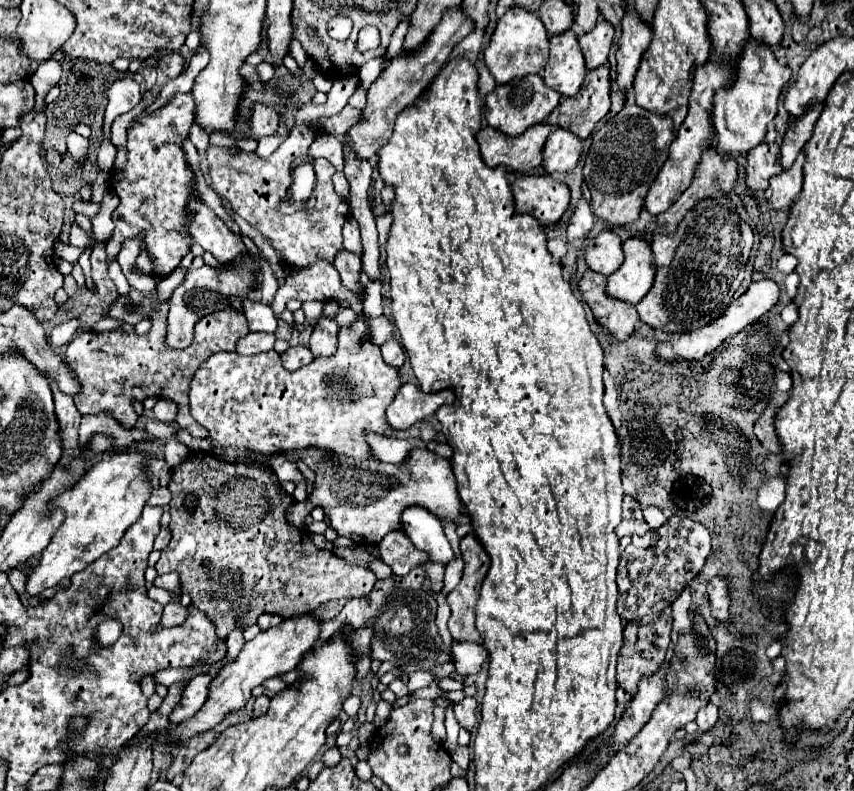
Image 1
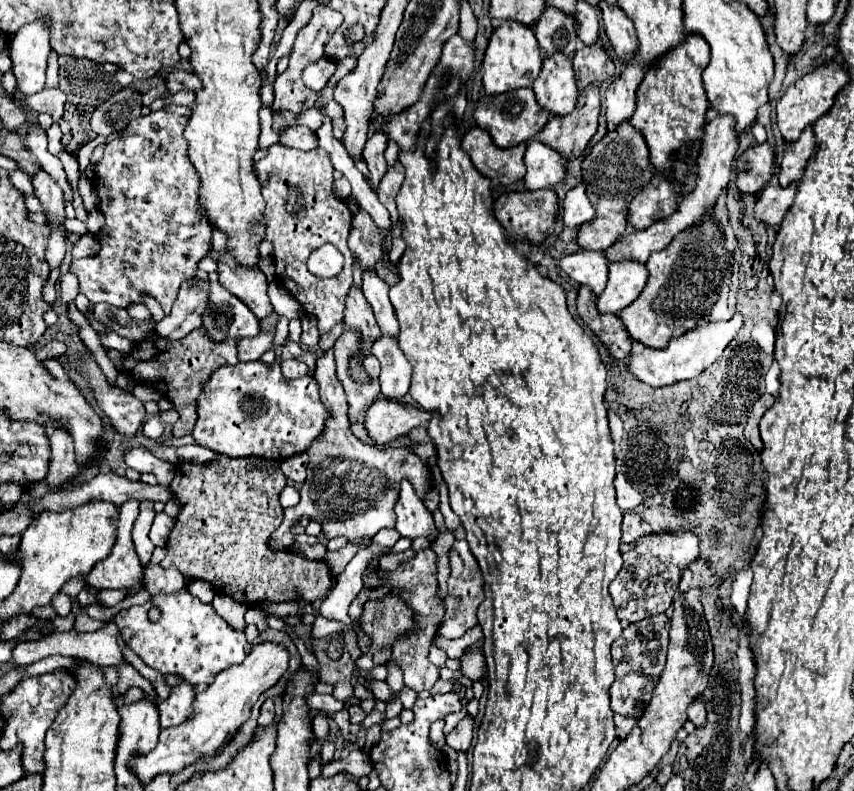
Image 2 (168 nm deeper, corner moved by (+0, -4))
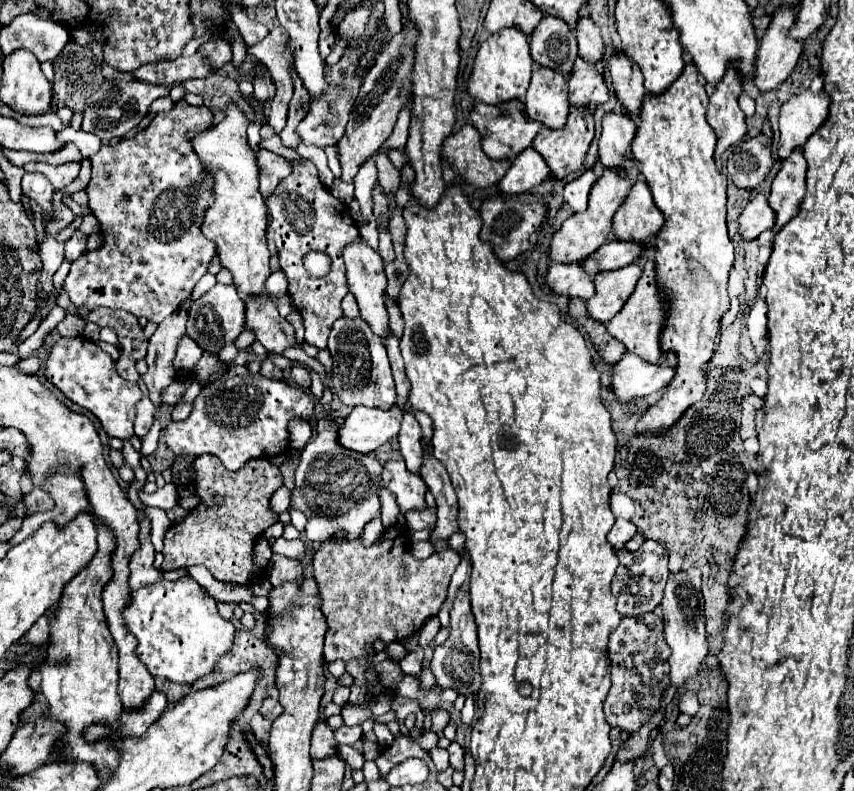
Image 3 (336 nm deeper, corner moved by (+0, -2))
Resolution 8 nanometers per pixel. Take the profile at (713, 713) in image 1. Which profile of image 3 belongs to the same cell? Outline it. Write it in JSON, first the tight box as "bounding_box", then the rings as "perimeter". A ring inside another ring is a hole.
{"bounding_box":[678,691,698,715],"perimeter":[[[684,691],[682,695],[678,695],[678,709],[682,713],[688,713],[688,715],[696,715],[698,711],[698,699],[696,699],[696,693],[694,691]]]}

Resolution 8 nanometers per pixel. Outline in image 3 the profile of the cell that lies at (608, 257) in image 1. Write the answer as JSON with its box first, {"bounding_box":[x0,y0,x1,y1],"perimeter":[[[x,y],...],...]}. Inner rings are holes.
{"bounding_box":[544,263,594,301],"perimeter":[[[552,263],[544,281],[556,295],[568,295],[588,301],[594,295],[592,277],[584,273],[578,263],[572,265],[556,265]]]}

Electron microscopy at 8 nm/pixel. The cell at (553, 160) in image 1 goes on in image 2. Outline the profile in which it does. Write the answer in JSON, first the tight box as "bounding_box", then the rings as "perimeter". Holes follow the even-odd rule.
{"bounding_box":[524,137,566,191],"perimeter":[[[536,137],[528,143],[524,163],[528,169],[524,175],[524,187],[530,191],[554,189],[554,185],[566,179],[566,157],[560,157],[556,149],[544,145]]]}

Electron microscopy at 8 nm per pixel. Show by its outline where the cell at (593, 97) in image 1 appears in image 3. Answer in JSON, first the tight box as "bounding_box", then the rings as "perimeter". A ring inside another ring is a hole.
{"bounding_box":[532,109,594,179],"perimeter":[[[572,109],[568,115],[568,123],[562,129],[542,127],[542,131],[536,135],[532,147],[542,155],[542,159],[550,167],[552,177],[564,179],[566,175],[570,175],[582,167],[592,139],[594,139],[594,117],[590,113],[590,109]]]}

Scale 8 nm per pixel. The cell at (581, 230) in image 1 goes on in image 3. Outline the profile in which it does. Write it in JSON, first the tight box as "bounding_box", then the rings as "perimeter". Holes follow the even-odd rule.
{"bounding_box":[564,167,598,211],"perimeter":[[[590,167],[586,169],[580,177],[576,177],[574,181],[566,183],[564,187],[564,201],[574,209],[574,211],[584,211],[588,207],[588,193],[594,187],[594,183],[598,181],[596,171]]]}

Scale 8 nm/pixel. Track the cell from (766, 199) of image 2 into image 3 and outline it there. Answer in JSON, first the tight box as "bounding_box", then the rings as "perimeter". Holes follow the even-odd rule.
{"bounding_box":[738,195,774,241],"perimeter":[[[756,195],[738,217],[738,233],[744,241],[754,241],[774,225],[774,211],[764,195]]]}

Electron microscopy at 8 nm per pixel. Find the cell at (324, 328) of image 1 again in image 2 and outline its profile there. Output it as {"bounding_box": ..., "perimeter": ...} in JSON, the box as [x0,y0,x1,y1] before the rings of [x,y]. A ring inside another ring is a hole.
{"bounding_box":[270,349,434,551],"perimeter":[[[334,349],[322,351],[322,355],[316,359],[314,377],[320,385],[320,399],[330,405],[332,417],[326,421],[324,435],[316,439],[308,449],[308,477],[300,491],[300,503],[284,509],[284,521],[270,537],[270,547],[274,551],[290,549],[296,545],[296,533],[292,529],[302,517],[318,521],[326,539],[372,539],[380,529],[394,527],[394,505],[396,497],[400,495],[402,479],[408,479],[412,483],[420,499],[424,499],[426,493],[430,493],[434,487],[430,465],[422,461],[414,451],[406,447],[376,449],[354,437],[348,421],[346,393],[336,379]]]}

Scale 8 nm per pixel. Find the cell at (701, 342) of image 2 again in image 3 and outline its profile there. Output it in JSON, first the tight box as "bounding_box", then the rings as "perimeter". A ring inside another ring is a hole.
{"bounding_box":[612,353,676,403],"perimeter":[[[626,353],[612,371],[612,391],[620,403],[628,403],[640,397],[648,397],[664,389],[676,369],[676,357],[666,355],[664,361],[652,365],[636,355]]]}

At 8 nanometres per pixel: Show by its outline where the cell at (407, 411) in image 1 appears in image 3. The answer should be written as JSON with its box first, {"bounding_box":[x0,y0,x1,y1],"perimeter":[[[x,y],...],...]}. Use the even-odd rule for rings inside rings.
{"bounding_box":[338,405,402,453],"perimeter":[[[358,405],[338,429],[338,443],[350,451],[372,453],[398,435],[400,421],[402,411],[396,405],[388,411]]]}

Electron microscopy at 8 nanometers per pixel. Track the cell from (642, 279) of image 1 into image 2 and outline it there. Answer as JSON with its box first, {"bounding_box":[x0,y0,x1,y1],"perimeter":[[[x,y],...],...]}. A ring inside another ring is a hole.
{"bounding_box":[596,261,648,313],"perimeter":[[[616,261],[608,267],[608,271],[608,285],[596,305],[600,313],[620,313],[628,307],[628,303],[636,301],[638,293],[644,289],[648,269],[638,261]]]}

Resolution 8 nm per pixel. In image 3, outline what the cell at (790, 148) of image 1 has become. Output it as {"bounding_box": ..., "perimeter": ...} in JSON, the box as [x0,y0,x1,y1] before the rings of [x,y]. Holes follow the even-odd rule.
{"bounding_box":[768,149,806,235],"perimeter":[[[800,149],[782,161],[782,169],[772,181],[772,191],[768,197],[770,207],[774,207],[776,223],[772,227],[774,235],[800,211],[802,197],[806,193],[806,159]]]}

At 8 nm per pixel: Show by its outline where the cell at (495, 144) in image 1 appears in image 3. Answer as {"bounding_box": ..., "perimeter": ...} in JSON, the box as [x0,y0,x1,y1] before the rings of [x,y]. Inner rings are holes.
{"bounding_box":[442,125,510,187],"perimeter":[[[464,125],[458,133],[452,133],[444,145],[442,145],[442,157],[458,171],[458,175],[466,181],[466,183],[472,183],[474,187],[490,187],[490,185],[496,185],[504,173],[508,171],[510,167],[510,161],[494,161],[494,159],[488,159],[486,153],[482,151],[482,143],[480,143],[480,133],[476,131],[474,125]]]}

